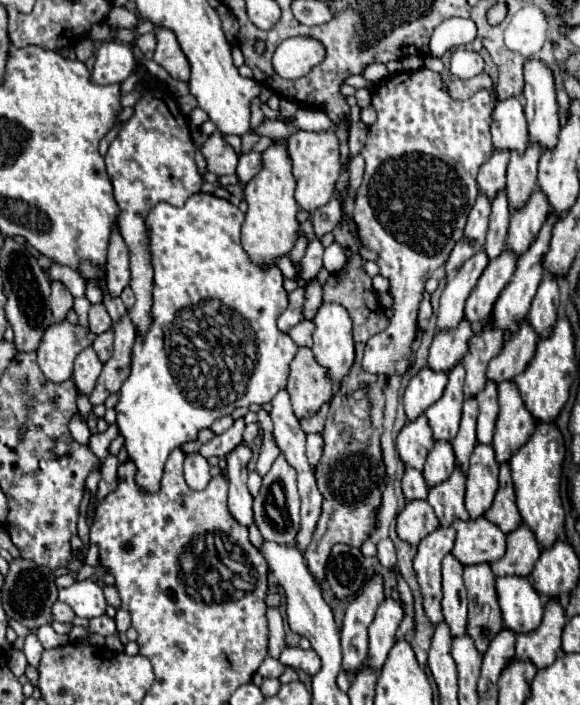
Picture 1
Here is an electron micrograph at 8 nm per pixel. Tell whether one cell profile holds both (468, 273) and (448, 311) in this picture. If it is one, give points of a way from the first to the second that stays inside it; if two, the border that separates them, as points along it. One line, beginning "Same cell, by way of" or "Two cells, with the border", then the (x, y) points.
Same cell, by way of (451, 292)

